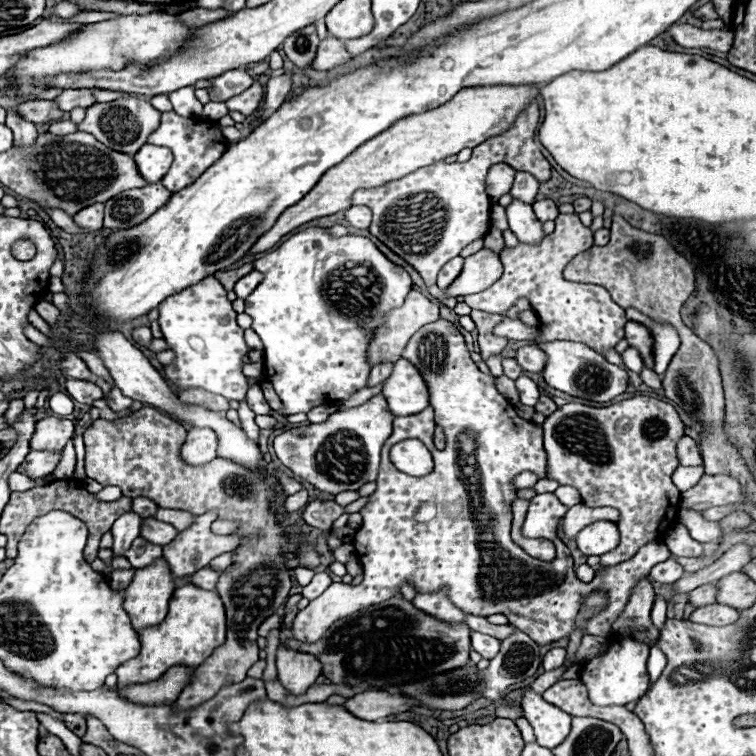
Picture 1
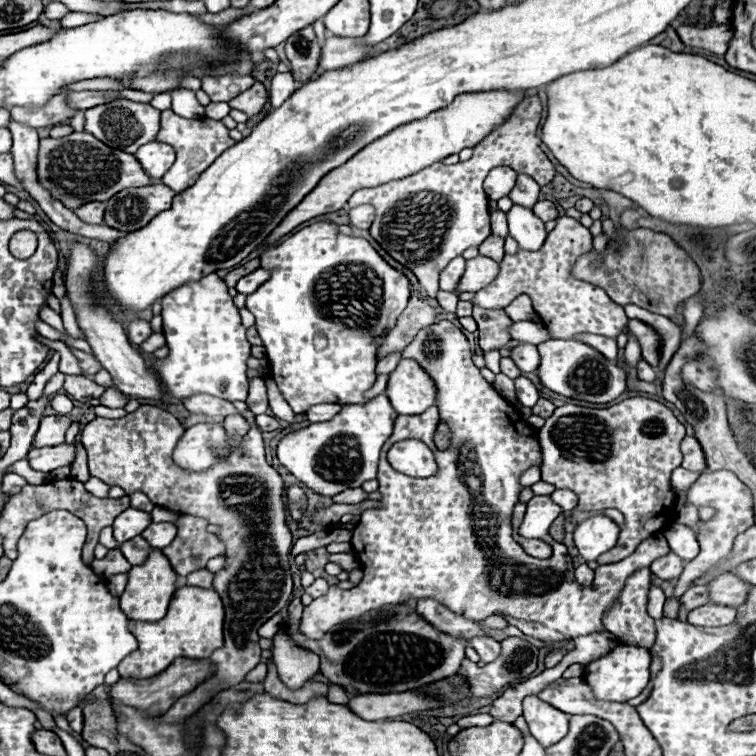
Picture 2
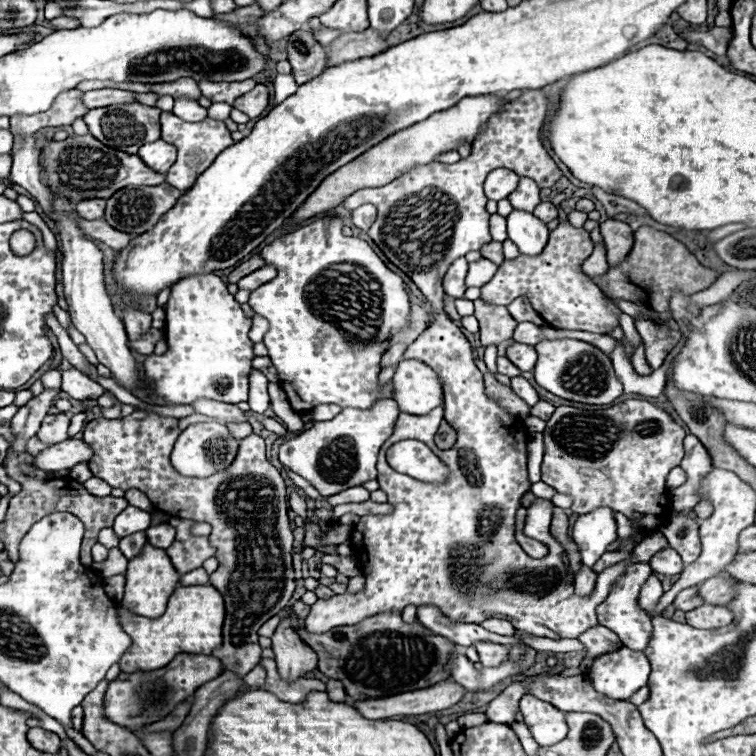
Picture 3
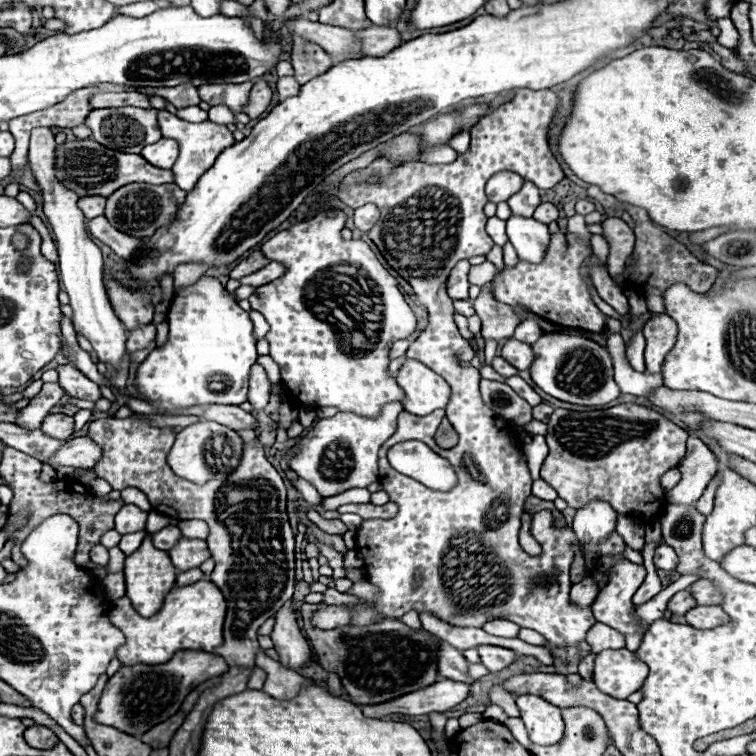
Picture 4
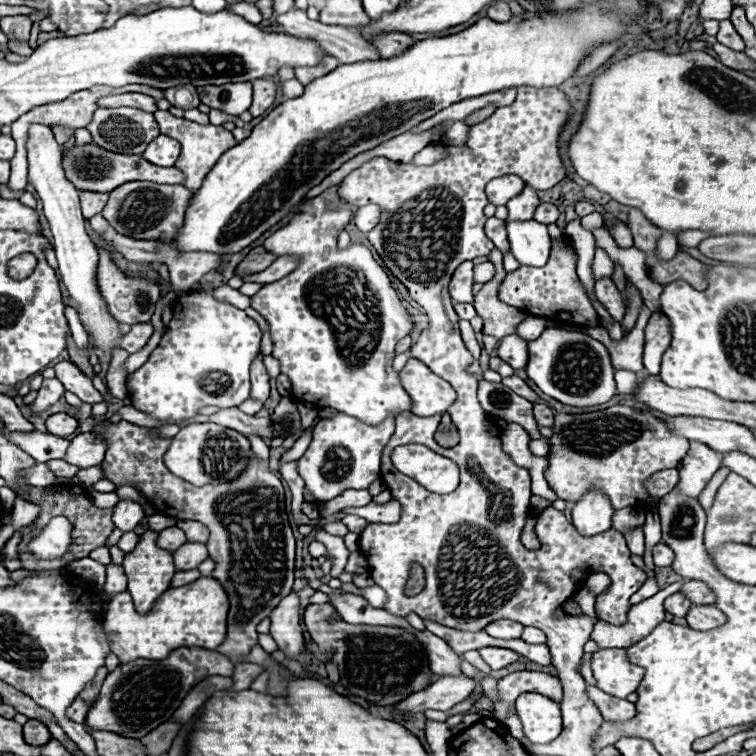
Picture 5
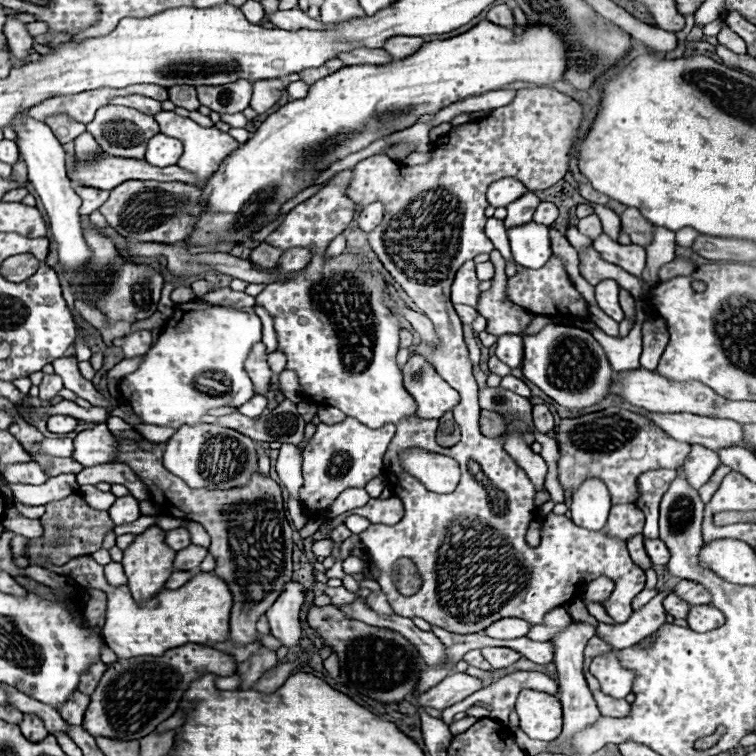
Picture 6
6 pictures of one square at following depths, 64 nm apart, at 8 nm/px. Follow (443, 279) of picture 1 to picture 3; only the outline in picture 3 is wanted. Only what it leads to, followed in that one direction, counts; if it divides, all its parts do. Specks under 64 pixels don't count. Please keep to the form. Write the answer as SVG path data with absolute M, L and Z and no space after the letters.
M458 258L446 272L442 284L444 284L444 290L448 296L452 298L464 298L464 292L466 292L466 284L464 284L464 278L466 278L466 272L468 272L468 262L466 258Z

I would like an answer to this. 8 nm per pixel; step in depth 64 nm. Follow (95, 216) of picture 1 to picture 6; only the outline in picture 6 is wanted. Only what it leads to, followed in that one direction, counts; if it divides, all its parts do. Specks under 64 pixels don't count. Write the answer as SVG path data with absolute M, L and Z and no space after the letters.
M74 184L74 190L82 200L82 206L80 206L82 216L90 216L96 208L100 208L108 200L108 194L110 194L108 190L92 190L90 186L80 186L80 184Z

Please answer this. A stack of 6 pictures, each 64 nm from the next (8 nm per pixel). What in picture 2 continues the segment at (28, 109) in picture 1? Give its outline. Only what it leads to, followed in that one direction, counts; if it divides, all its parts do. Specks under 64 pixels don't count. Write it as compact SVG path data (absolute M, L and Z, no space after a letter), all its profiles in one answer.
M60 92L48 102L48 106L34 110L34 112L24 112L20 108L12 108L12 120L20 122L30 128L44 128L44 126L56 126L56 124L66 124L78 110L68 104L68 92Z

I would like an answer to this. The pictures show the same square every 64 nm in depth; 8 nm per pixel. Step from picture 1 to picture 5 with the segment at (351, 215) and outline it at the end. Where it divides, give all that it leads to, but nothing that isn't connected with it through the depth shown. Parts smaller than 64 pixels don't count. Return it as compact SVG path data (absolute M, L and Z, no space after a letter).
M378 204L362 206L362 208L358 208L358 212L354 216L354 224L358 226L358 230L368 232L368 230L372 230L372 226L376 226L380 222L380 214L382 214L382 210Z

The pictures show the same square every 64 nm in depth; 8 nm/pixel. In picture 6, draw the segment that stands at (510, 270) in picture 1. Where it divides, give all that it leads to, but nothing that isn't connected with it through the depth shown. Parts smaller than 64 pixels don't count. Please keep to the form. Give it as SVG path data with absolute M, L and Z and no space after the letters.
M552 256L546 266L542 266L540 270L526 270L522 274L516 274L508 280L508 290L506 290L508 298L518 304L528 308L534 314L570 314L576 318L588 318L588 304L586 300L580 296L580 292L574 288L574 284L568 278L568 272L564 268L564 262L558 260L556 256Z

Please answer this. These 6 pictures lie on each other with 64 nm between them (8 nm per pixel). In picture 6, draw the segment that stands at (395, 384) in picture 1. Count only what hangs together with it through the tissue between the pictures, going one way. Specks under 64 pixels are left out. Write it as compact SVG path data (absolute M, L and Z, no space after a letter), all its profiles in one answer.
M414 354L402 368L402 376L404 388L418 404L418 418L438 420L460 402L458 392L440 378L440 374L434 370L434 366L430 366L424 356Z

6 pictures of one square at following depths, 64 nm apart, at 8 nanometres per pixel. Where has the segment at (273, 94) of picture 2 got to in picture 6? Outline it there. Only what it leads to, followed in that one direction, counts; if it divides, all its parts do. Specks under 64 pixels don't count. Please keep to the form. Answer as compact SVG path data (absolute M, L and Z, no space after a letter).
M298 80L298 82L290 82L288 84L288 94L290 94L290 98L292 100L300 100L300 98L304 98L306 94L308 94L308 84L306 82L302 82L302 80Z

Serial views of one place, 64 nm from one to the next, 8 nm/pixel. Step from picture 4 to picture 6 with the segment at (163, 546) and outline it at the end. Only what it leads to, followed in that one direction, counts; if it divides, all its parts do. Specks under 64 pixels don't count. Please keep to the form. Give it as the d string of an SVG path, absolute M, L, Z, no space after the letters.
M176 528L166 532L166 544L174 550L184 550L186 546L190 546L190 534L186 528Z

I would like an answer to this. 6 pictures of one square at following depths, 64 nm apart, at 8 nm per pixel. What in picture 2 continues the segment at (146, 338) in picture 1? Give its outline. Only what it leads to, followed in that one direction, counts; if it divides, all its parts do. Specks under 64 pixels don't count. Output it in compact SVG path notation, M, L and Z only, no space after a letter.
M134 318L128 326L128 338L132 344L142 344L150 334L152 334L152 330L150 330L150 324L146 320Z

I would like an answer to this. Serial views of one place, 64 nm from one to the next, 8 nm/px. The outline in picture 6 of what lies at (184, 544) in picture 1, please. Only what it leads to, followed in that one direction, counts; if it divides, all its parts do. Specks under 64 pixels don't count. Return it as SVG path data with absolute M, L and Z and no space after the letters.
M192 544L192 546L188 546L188 550L176 552L174 568L176 568L176 570L196 570L196 568L200 566L200 562L204 560L206 554L208 554L206 548Z

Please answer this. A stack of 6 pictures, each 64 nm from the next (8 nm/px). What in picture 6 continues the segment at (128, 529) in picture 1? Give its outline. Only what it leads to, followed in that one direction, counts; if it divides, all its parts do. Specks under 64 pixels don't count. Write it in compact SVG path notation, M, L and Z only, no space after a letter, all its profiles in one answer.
M120 496L116 498L116 502L110 506L108 510L110 518L114 520L114 524L128 524L140 518L140 510L138 510L138 500L134 496Z

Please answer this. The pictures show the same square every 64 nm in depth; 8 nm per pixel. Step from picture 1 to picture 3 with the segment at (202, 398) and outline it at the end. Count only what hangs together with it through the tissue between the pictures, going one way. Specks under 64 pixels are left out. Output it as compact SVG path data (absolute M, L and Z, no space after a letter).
M196 400L192 406L196 408L198 414L214 418L222 424L248 422L248 416L236 404L226 404L226 402L216 402L216 400Z

